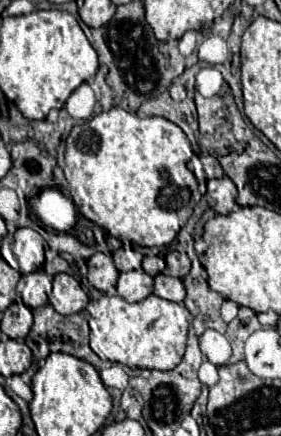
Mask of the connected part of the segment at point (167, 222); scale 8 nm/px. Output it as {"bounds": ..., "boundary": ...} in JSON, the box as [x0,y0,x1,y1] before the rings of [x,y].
{"bounds":[65,106,201,246],"boundary":[[[119,106],[97,114],[91,120],[73,126],[67,136],[65,148],[65,176],[73,204],[91,222],[105,228],[119,240],[129,240],[139,246],[165,246],[169,244],[179,228],[189,220],[193,208],[201,200],[197,178],[187,168],[191,158],[191,144],[185,132],[163,116],[137,116]]]}

